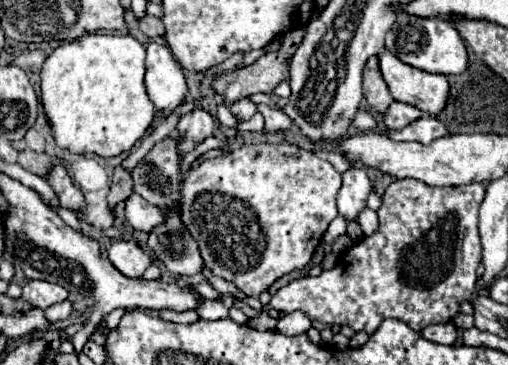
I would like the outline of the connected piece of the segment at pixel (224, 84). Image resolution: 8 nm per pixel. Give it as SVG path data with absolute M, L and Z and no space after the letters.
M303 28L291 30L277 52L267 52L265 56L261 56L257 62L253 62L253 64L249 64L249 66L239 66L239 68L235 68L235 70L231 70L231 72L219 74L219 76L211 82L213 90L215 90L217 94L221 94L221 96L227 100L227 104L229 104L229 102L235 102L237 98L243 98L243 96L253 96L253 94L257 94L257 92L271 94L279 82L283 82L283 80L289 78L289 58L295 54L295 50L297 50L297 46L301 44L303 36L305 36L305 30L303 30Z

